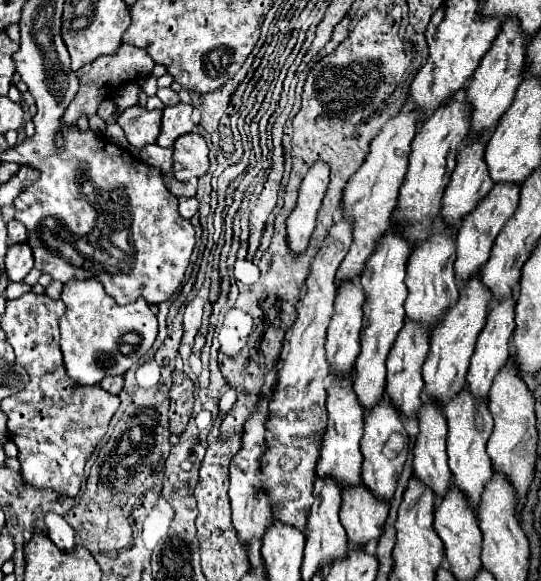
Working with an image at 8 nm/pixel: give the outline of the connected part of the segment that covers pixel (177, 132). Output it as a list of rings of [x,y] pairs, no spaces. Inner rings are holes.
[[[179,103],[175,107],[165,107],[163,121],[161,121],[161,135],[157,139],[157,145],[173,147],[177,137],[191,133],[195,127],[191,115],[193,115],[193,105]]]

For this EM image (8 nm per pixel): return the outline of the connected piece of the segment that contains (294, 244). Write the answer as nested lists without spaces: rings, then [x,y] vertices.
[[[315,163],[301,183],[297,207],[287,219],[287,237],[293,253],[301,253],[309,245],[309,237],[315,229],[315,215],[321,207],[327,183],[329,167],[325,163]]]

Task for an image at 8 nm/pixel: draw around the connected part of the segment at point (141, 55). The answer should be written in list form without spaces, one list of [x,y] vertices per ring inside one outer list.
[[[121,45],[117,55],[103,55],[101,59],[95,59],[91,63],[91,71],[79,79],[79,93],[75,95],[75,99],[71,101],[71,105],[67,107],[67,111],[61,119],[63,127],[77,129],[77,119],[79,117],[89,119],[89,117],[97,115],[97,109],[99,109],[101,101],[107,99],[107,95],[109,95],[109,89],[115,89],[115,87],[121,87],[121,85],[125,85],[129,81],[135,81],[139,77],[151,75],[153,67],[155,67],[153,57],[145,49],[139,49],[139,47],[133,47],[133,45]]]

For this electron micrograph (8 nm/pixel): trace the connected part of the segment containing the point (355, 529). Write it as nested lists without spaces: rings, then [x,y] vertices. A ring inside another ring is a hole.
[[[365,485],[343,489],[341,525],[349,533],[353,547],[375,545],[385,529],[389,507],[373,497]]]

